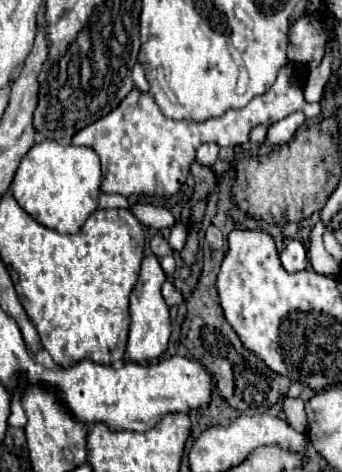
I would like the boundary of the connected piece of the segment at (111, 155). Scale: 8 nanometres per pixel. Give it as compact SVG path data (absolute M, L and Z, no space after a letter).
M287 63L279 69L273 87L249 101L243 109L229 109L221 117L207 121L177 121L167 119L157 107L155 99L143 91L131 91L125 101L109 115L87 125L73 137L73 145L93 149L101 157L103 193L119 195L175 195L189 175L189 167L195 161L195 153L203 143L217 143L219 147L235 147L249 141L249 131L259 123L275 123L291 115L297 109L303 111L309 120L316 120L321 113L320 103L307 103L303 99L303 73Z

